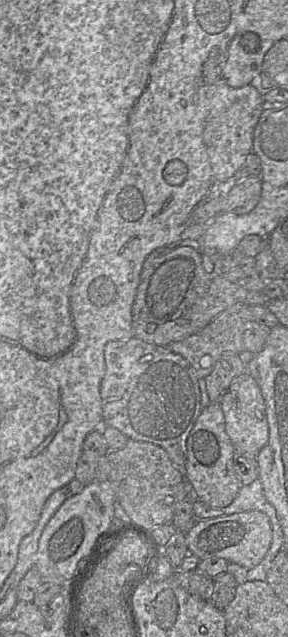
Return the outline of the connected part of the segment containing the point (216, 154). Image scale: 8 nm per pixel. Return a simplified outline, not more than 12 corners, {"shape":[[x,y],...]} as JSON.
{"shape":[[206,84],[203,141],[214,179],[253,153],[264,110],[256,86]]}

